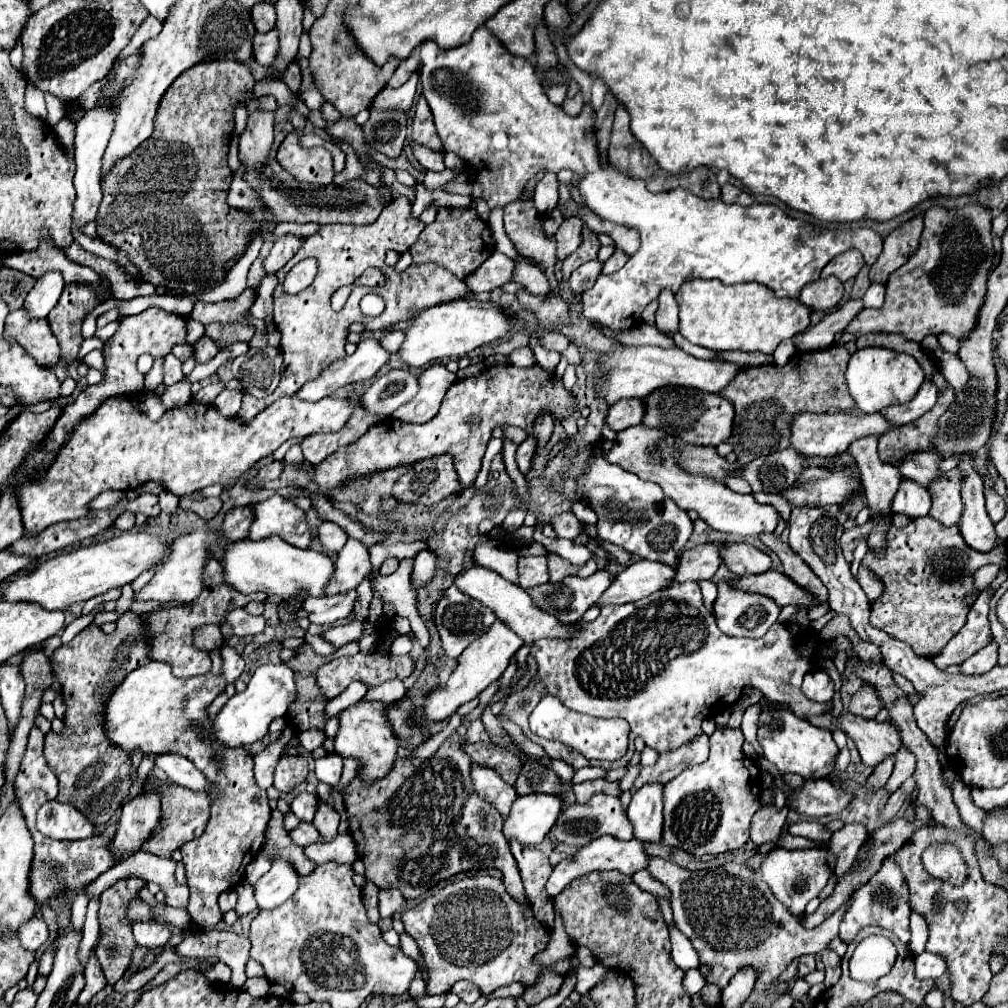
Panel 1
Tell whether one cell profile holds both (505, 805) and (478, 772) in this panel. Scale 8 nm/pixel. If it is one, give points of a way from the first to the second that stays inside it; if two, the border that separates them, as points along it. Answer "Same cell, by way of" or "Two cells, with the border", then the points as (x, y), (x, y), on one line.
Same cell, by way of (505, 791)

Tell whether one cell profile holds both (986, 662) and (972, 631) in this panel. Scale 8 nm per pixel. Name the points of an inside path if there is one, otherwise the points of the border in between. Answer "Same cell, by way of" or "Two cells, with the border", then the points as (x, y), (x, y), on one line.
Two cells, with the border (960, 666), (967, 659), (969, 659), (971, 655), (978, 653), (981, 649), (984, 649), (987, 645), (989, 645), (989, 643), (992, 640)

